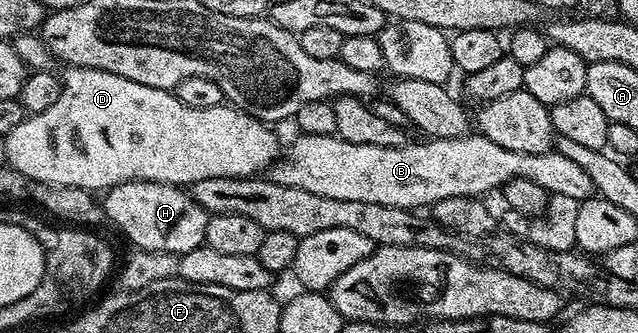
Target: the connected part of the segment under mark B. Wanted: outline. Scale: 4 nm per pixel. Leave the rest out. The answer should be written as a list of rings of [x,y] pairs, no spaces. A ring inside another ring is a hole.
[[[469,132],[465,138],[433,138],[420,140],[403,146],[379,146],[378,144],[350,144],[338,136],[310,136],[300,134],[288,146],[288,151],[281,153],[270,167],[273,182],[294,188],[306,188],[318,196],[334,196],[334,200],[366,200],[366,204],[394,204],[398,208],[415,211],[417,208],[430,208],[443,198],[480,198],[491,190],[499,191],[510,180],[525,178],[534,184],[542,184],[549,195],[560,198],[573,198],[579,204],[586,198],[593,197],[594,189],[590,176],[586,176],[574,160],[566,160],[558,152],[547,154],[527,154],[510,152],[502,144],[484,137],[479,132]]]

